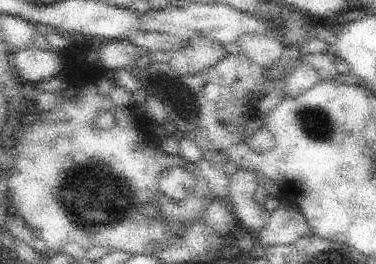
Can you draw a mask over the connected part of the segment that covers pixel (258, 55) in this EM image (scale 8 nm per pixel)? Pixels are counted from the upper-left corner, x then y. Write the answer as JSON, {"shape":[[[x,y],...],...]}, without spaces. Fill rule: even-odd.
{"shape":[[[241,36],[241,40],[237,42],[241,54],[247,56],[247,60],[251,60],[253,64],[271,70],[283,54],[283,44],[271,36]]]}

